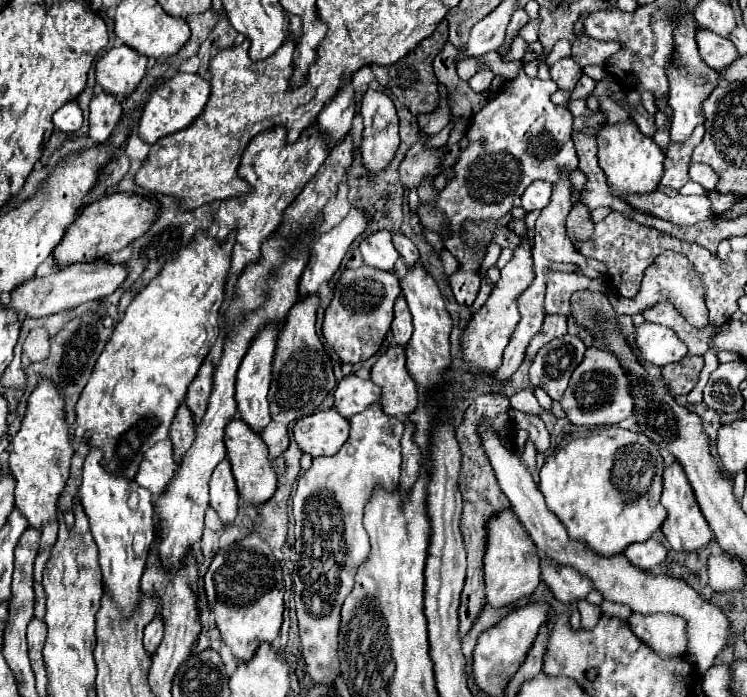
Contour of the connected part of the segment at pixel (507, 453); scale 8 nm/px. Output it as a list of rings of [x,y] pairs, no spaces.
[[[487,421],[479,423],[479,437],[481,437],[483,448],[497,475],[501,491],[507,495],[511,507],[515,509],[515,515],[523,523],[523,527],[529,531],[531,539],[535,545],[545,551],[553,561],[561,565],[571,565],[589,579],[593,579],[595,589],[603,593],[605,599],[625,603],[631,607],[631,611],[641,613],[641,615],[653,615],[653,613],[673,613],[681,615],[687,619],[687,637],[689,637],[689,653],[695,655],[699,673],[703,675],[711,665],[717,653],[727,645],[729,641],[729,619],[721,613],[719,607],[713,603],[705,601],[697,591],[687,585],[683,579],[673,579],[673,577],[661,577],[661,575],[649,575],[635,565],[627,563],[625,555],[613,555],[613,557],[599,557],[593,551],[589,551],[583,543],[569,539],[567,529],[563,523],[547,509],[543,493],[533,481],[533,475],[525,461],[517,457],[517,451],[509,449],[501,435],[494,431]]]

